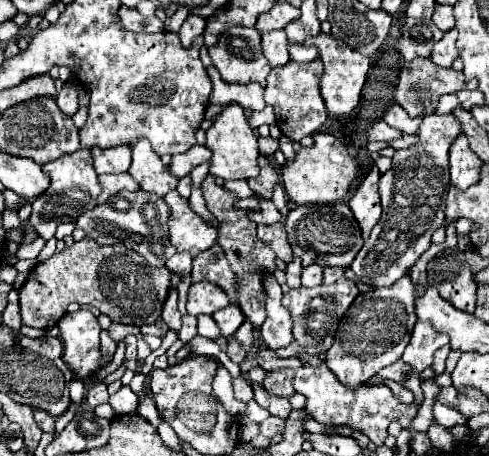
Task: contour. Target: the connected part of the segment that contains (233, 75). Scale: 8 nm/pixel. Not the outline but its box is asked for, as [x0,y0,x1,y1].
[208,26,270,84]

